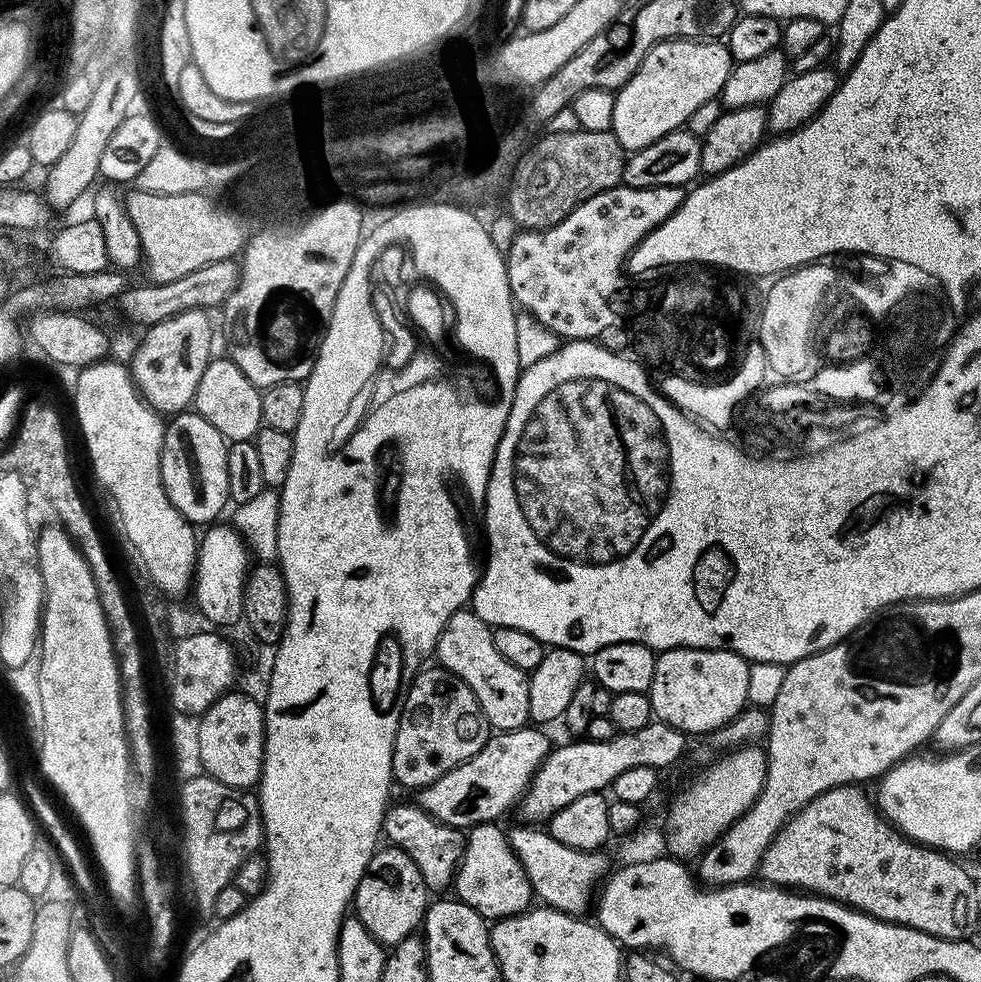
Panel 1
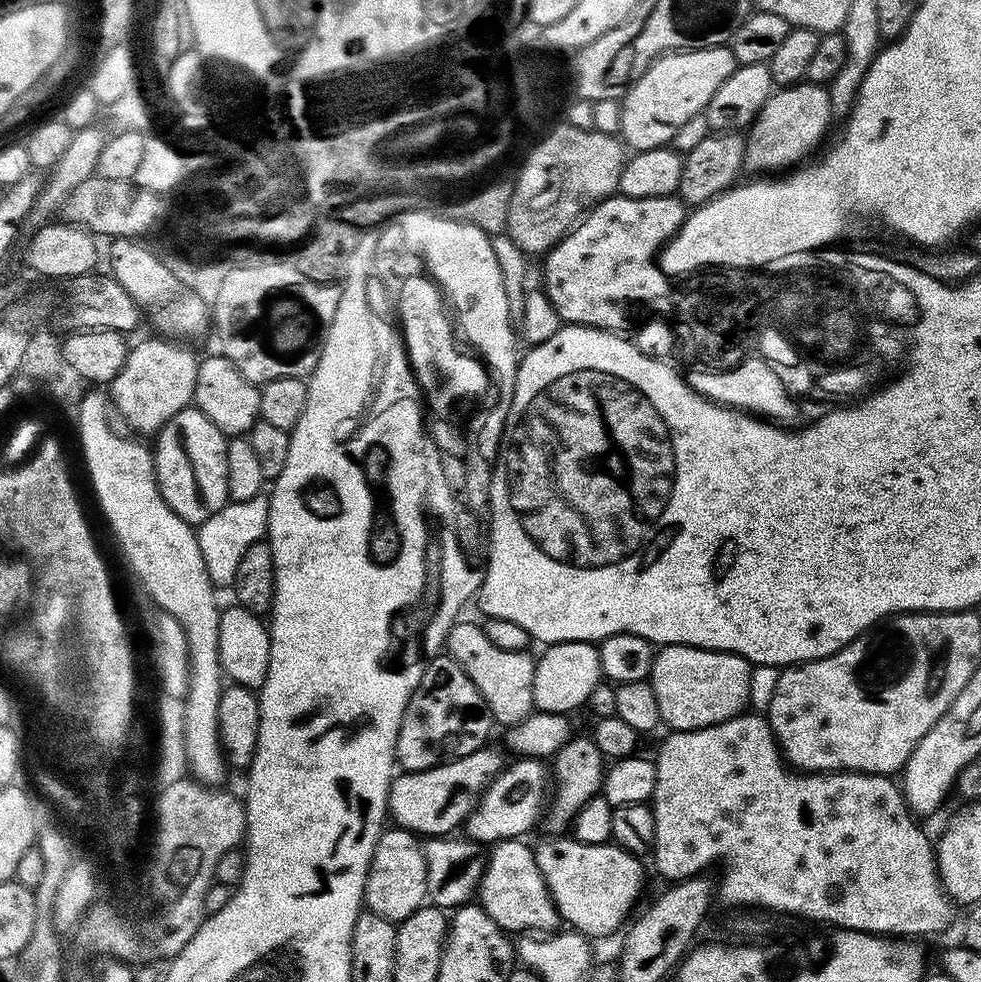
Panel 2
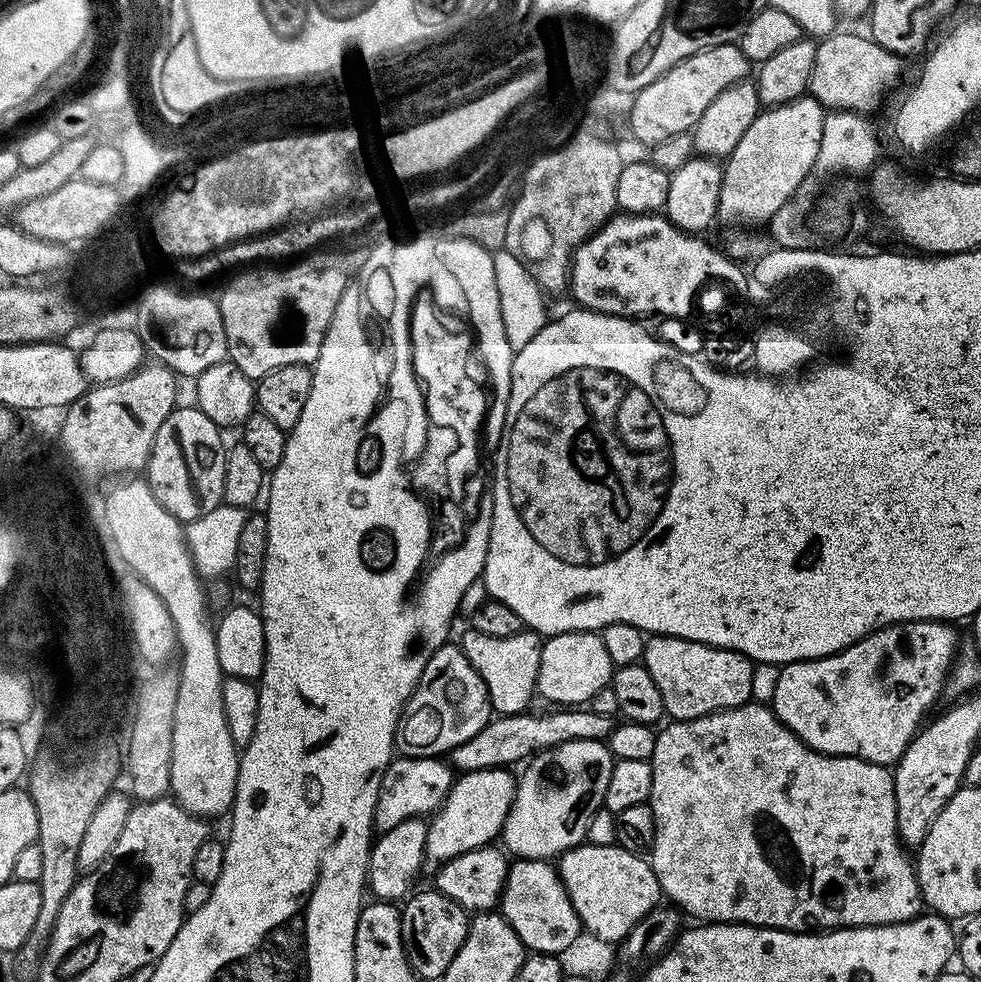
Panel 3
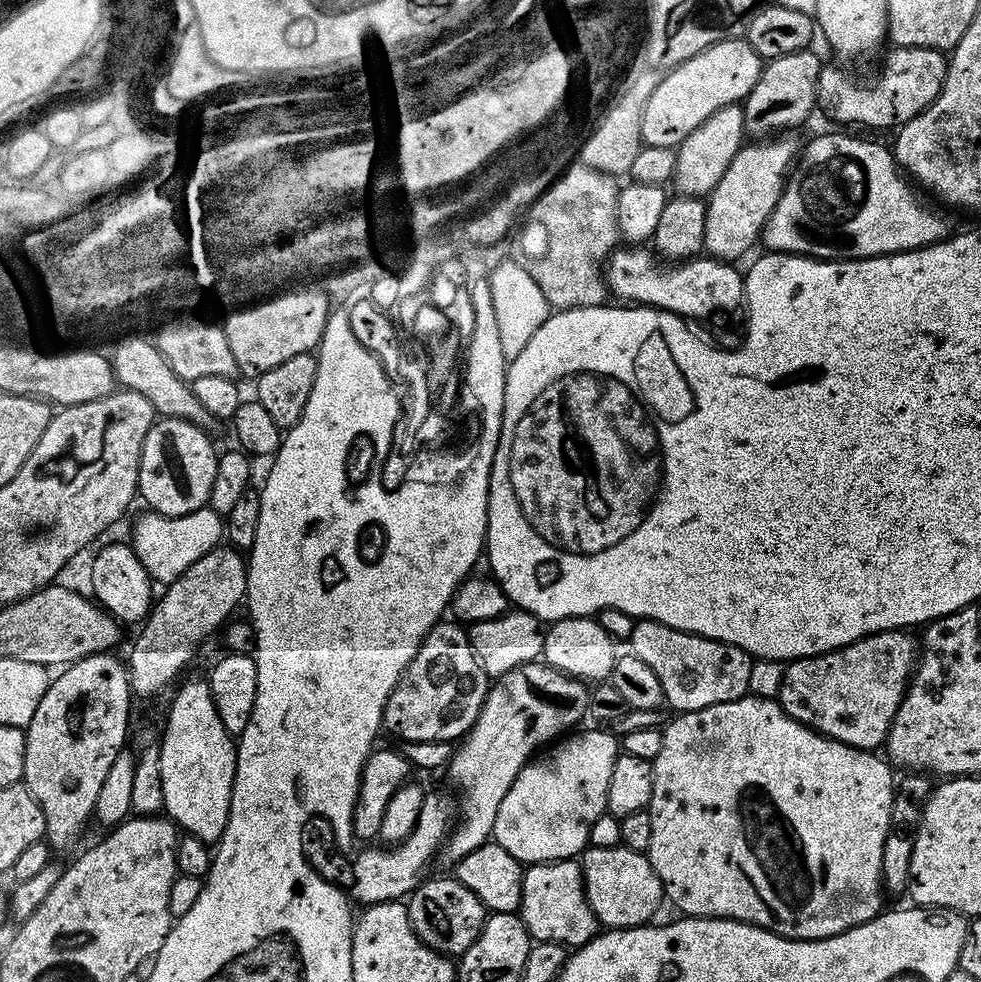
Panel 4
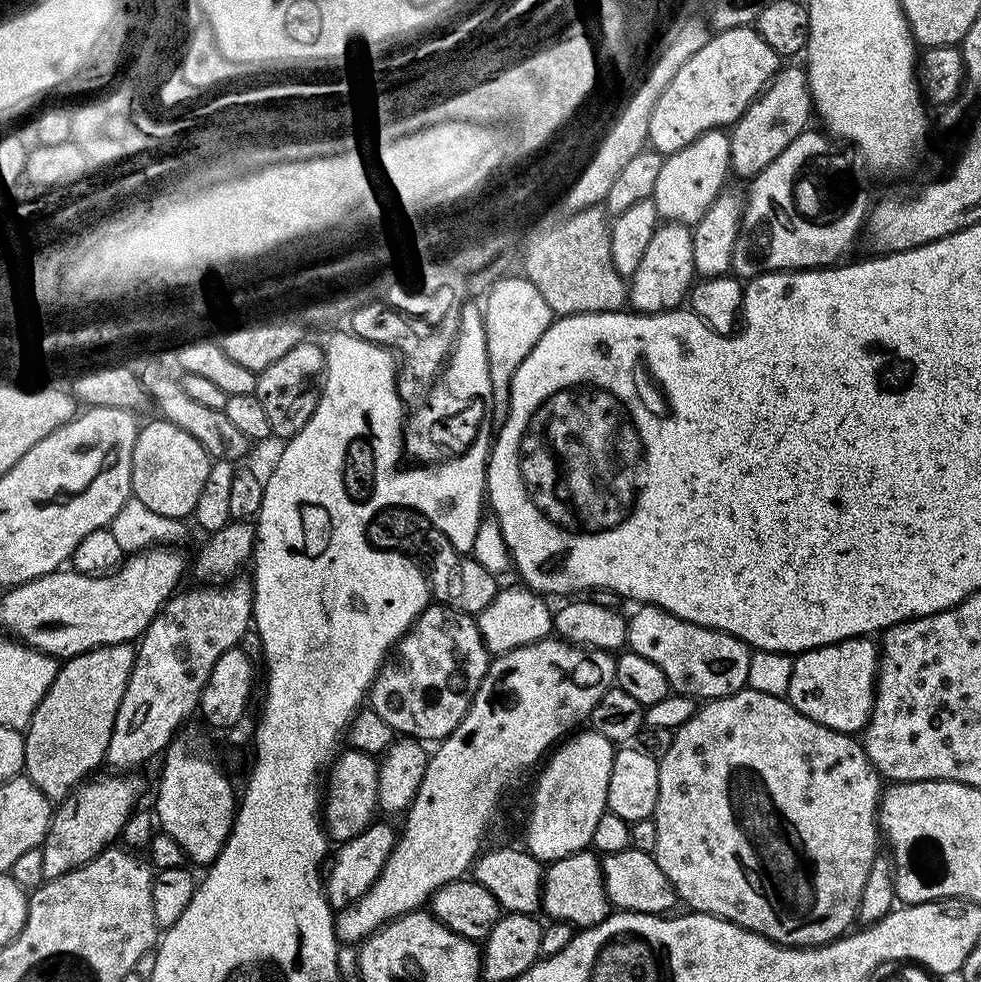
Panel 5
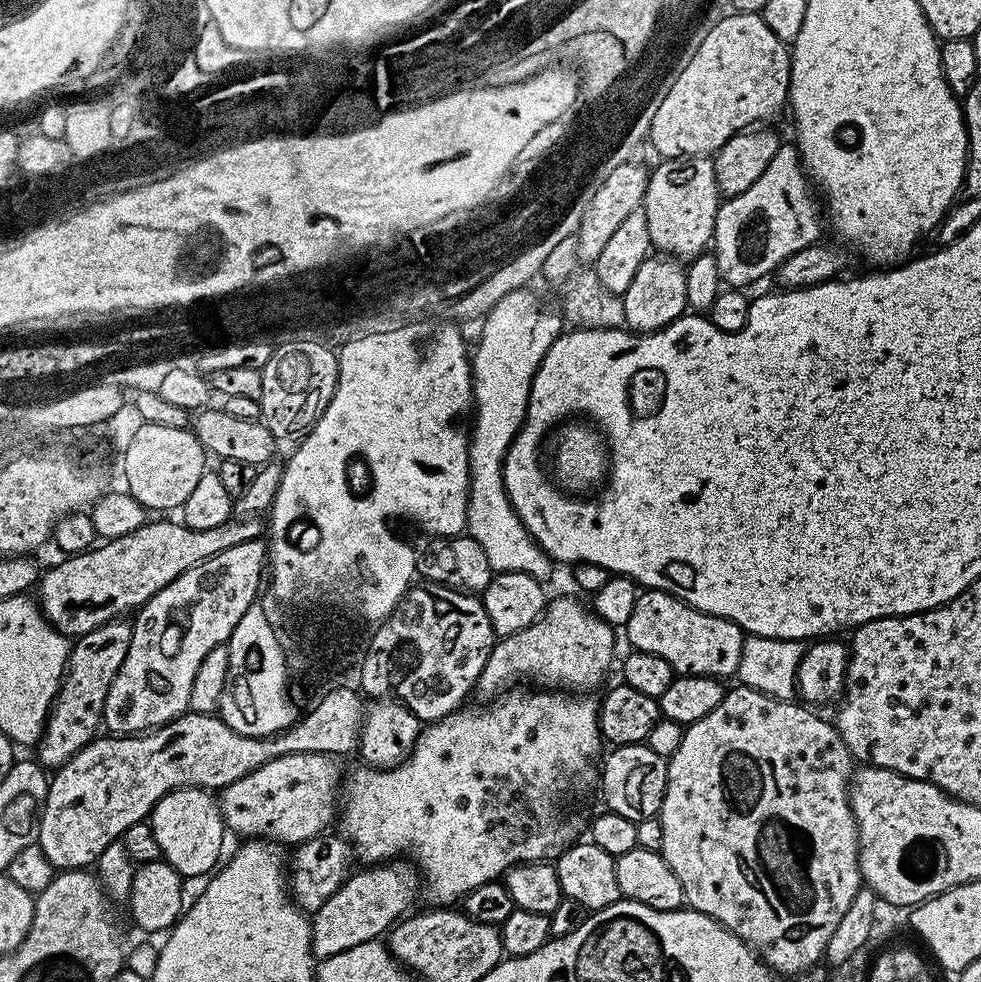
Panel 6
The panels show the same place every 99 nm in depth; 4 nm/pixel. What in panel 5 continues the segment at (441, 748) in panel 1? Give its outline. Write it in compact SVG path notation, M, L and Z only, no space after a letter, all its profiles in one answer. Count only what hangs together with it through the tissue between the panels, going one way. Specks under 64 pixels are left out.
M443 602L429 603L424 609L424 613L413 622L412 627L408 629L408 633L401 636L394 651L385 659L380 672L376 675L376 681L370 689L370 708L376 712L377 716L389 724L393 733L399 734L404 738L411 738L421 742L439 742L444 740L458 726L458 722L462 722L462 718L466 714L466 710L470 706L470 702L474 698L474 694L478 690L478 686L482 682L482 678L488 672L490 663L490 653L488 647L482 642L482 634L478 630L475 619L469 613L460 612L457 608L450 608Z

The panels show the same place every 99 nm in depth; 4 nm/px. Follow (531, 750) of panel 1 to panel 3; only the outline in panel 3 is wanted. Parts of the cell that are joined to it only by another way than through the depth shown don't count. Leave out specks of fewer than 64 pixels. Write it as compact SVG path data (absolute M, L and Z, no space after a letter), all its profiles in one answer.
M397 755L389 762L380 778L380 793L372 819L375 831L389 832L398 826L398 822L424 818L435 813L448 796L453 779L453 769L443 759L435 756Z

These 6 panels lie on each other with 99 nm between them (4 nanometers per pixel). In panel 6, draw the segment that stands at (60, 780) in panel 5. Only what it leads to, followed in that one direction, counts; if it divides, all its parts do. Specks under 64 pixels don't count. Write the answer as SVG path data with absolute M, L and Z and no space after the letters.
M124 618L111 620L90 630L85 636L75 637L60 693L56 695L56 703L48 714L48 723L44 725L44 734L38 745L38 760L45 769L62 767L69 758L78 754L78 750L97 739L102 728L107 694L126 659L131 637L132 625Z

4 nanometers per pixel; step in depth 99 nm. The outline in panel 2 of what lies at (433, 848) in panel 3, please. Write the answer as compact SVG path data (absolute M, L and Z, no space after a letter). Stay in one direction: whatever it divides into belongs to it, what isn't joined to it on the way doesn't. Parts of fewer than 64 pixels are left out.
M516 758L512 761L489 784L475 810L468 815L466 836L477 845L491 846L500 840L527 837L527 832L539 822L540 815L541 820L545 815L546 801L550 796L549 765L543 759Z

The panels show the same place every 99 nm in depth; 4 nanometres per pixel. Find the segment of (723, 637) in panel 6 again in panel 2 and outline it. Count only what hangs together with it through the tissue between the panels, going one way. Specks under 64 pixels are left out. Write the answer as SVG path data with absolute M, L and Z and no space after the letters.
M665 644L653 655L650 683L654 698L658 698L660 723L673 732L702 730L718 722L741 715L749 707L750 674L753 665L732 652L715 652L709 648L695 648L689 644Z

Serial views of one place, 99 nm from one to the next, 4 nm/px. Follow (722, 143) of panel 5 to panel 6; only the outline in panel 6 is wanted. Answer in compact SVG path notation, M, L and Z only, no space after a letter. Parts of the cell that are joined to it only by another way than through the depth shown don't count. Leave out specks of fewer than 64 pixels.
M679 156L659 161L656 169L648 172L648 185L642 209L649 230L649 242L657 253L680 262L691 262L711 245L716 215L722 203L722 193L716 181L716 165L706 156Z

